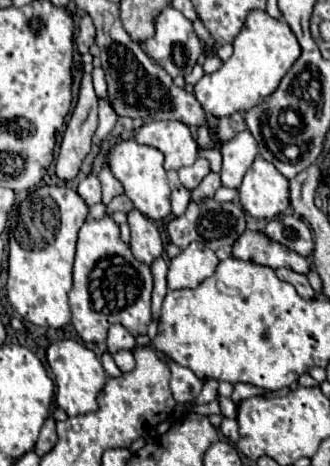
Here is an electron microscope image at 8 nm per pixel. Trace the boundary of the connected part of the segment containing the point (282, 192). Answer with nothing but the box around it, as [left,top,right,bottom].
[239,157,289,219]

